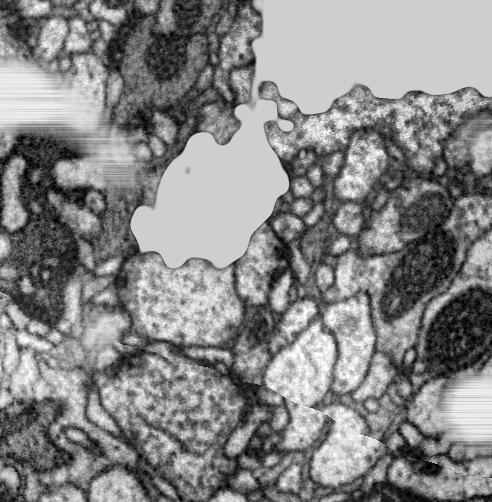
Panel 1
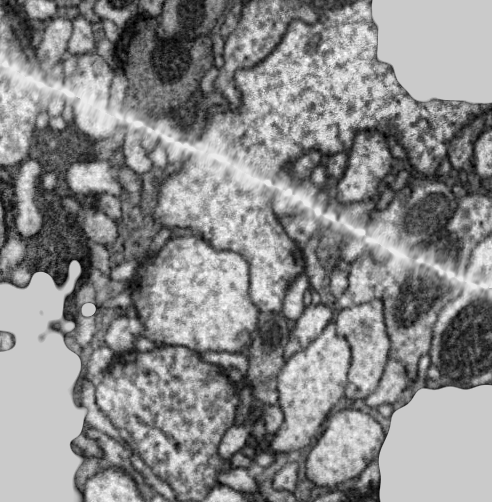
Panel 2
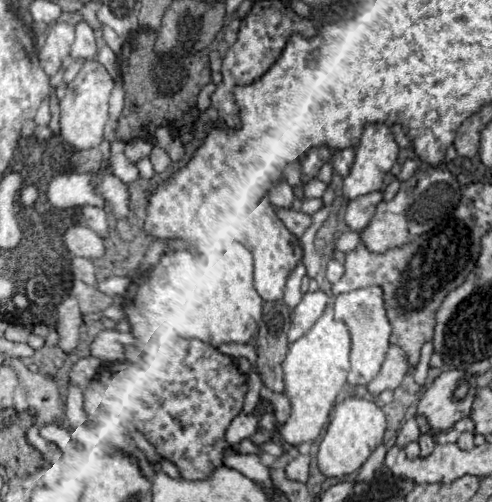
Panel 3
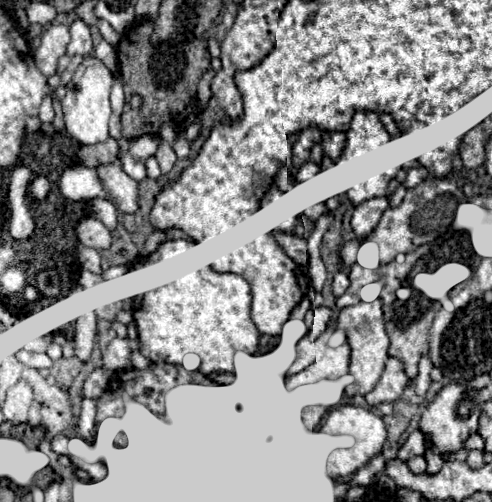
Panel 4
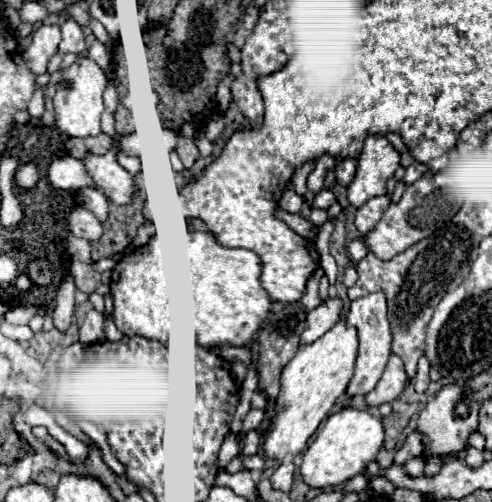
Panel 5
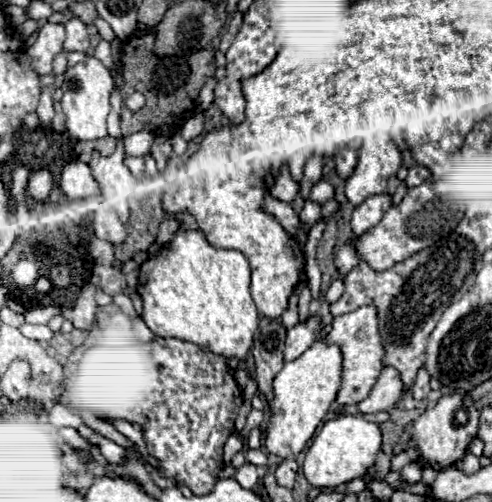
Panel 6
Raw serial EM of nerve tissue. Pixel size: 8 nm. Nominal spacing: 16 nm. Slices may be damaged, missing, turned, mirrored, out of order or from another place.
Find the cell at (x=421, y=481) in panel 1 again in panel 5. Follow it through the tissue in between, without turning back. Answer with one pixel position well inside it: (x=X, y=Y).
(x=456, y=482)

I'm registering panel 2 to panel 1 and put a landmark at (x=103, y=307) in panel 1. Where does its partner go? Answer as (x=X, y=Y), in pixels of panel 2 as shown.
(x=117, y=312)

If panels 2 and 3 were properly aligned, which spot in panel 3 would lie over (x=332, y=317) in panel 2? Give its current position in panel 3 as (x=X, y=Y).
(x=330, y=301)

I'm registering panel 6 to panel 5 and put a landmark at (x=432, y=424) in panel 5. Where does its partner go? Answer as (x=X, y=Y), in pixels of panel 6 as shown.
(x=430, y=430)

